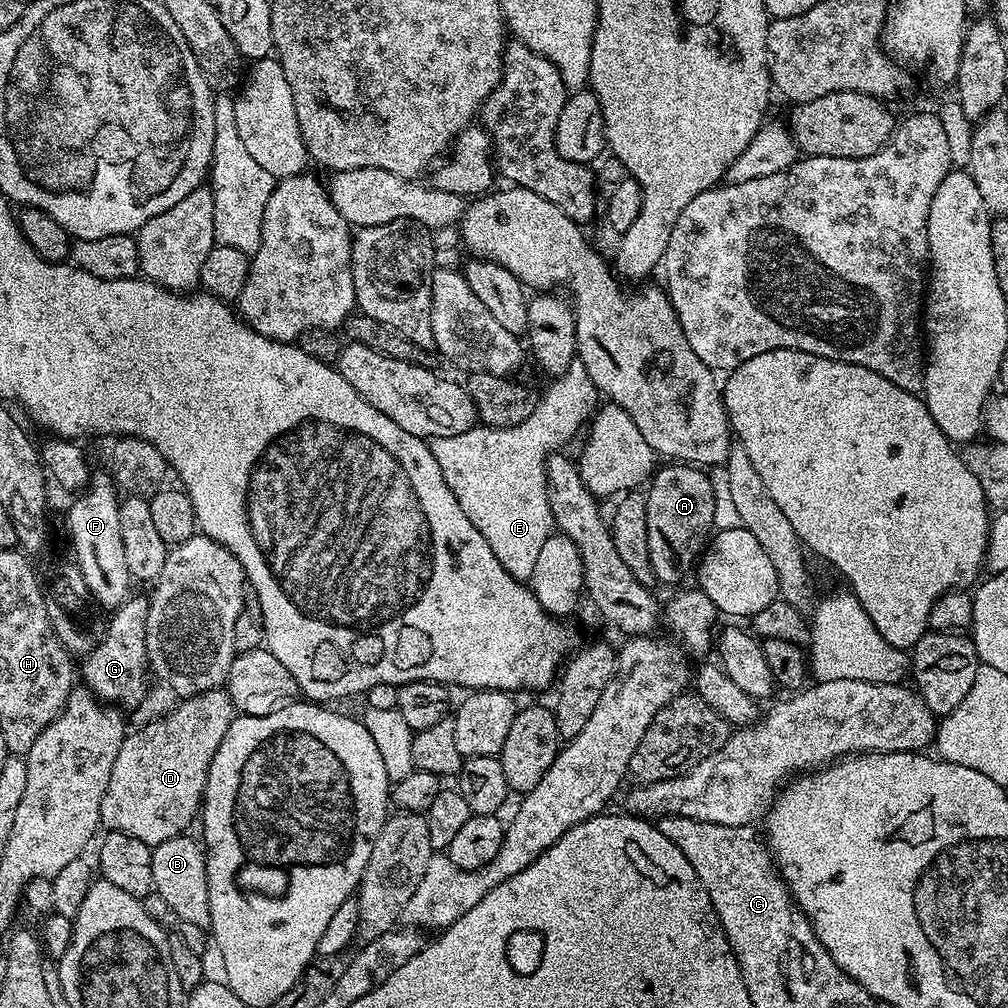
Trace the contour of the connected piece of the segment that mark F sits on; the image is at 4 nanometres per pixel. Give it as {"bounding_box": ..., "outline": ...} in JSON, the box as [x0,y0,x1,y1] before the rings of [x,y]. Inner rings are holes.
{"bounding_box":[68,471,134,609],"outline":[[[107,471],[100,472],[97,476],[95,473],[89,479],[88,487],[73,500],[76,501],[68,508],[68,540],[72,543],[73,554],[76,555],[74,567],[82,574],[93,601],[101,609],[121,608],[133,591],[134,579],[127,569],[125,547],[122,546],[119,522],[122,500],[118,489]]]}

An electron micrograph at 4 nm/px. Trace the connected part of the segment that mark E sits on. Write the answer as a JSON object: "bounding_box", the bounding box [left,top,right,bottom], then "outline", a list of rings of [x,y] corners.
{"bounding_box":[430,359,598,582],"outline":[[[580,359],[570,362],[570,370],[566,374],[555,377],[552,384],[536,401],[534,410],[526,422],[518,422],[518,426],[509,428],[489,428],[477,426],[470,432],[457,436],[447,436],[431,441],[430,447],[438,466],[442,470],[442,478],[446,478],[446,486],[458,498],[458,506],[474,522],[474,526],[486,538],[490,550],[498,558],[503,568],[513,567],[511,556],[516,556],[516,568],[511,569],[512,577],[521,582],[531,581],[534,562],[538,562],[538,554],[542,551],[542,542],[553,535],[554,521],[548,491],[546,490],[546,470],[544,464],[580,427],[585,427],[590,413],[597,407],[598,393],[590,374],[586,374],[586,366]]]}

